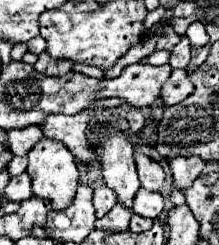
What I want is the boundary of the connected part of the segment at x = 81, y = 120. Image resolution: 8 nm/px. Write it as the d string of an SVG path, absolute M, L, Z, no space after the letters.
M120 98L99 99L89 109L80 111L78 115L58 115L58 113L48 115L46 121L40 123L40 127L50 139L62 141L80 161L92 163L92 161L96 161L94 153L90 151L90 147L86 147L86 143L90 143L90 137L86 133L86 127L90 125L90 119L96 111L118 107L125 103Z

